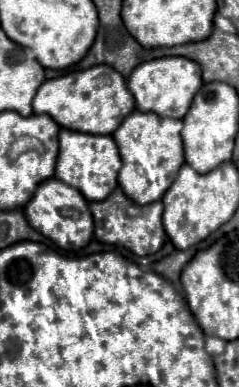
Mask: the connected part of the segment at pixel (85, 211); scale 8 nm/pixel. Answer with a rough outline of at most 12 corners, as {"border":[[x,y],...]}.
{"border":[[49,178],[25,216],[61,250],[81,250],[94,220],[79,190]]}

